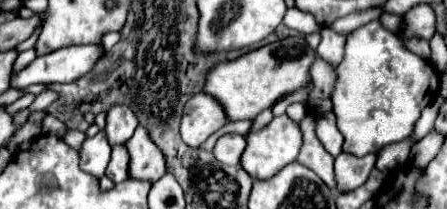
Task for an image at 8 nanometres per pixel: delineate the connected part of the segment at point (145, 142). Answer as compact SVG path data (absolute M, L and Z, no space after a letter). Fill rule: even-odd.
M136 127L134 135L126 141L126 149L130 155L130 179L140 181L158 181L166 173L164 155L162 151L152 143L144 127Z

